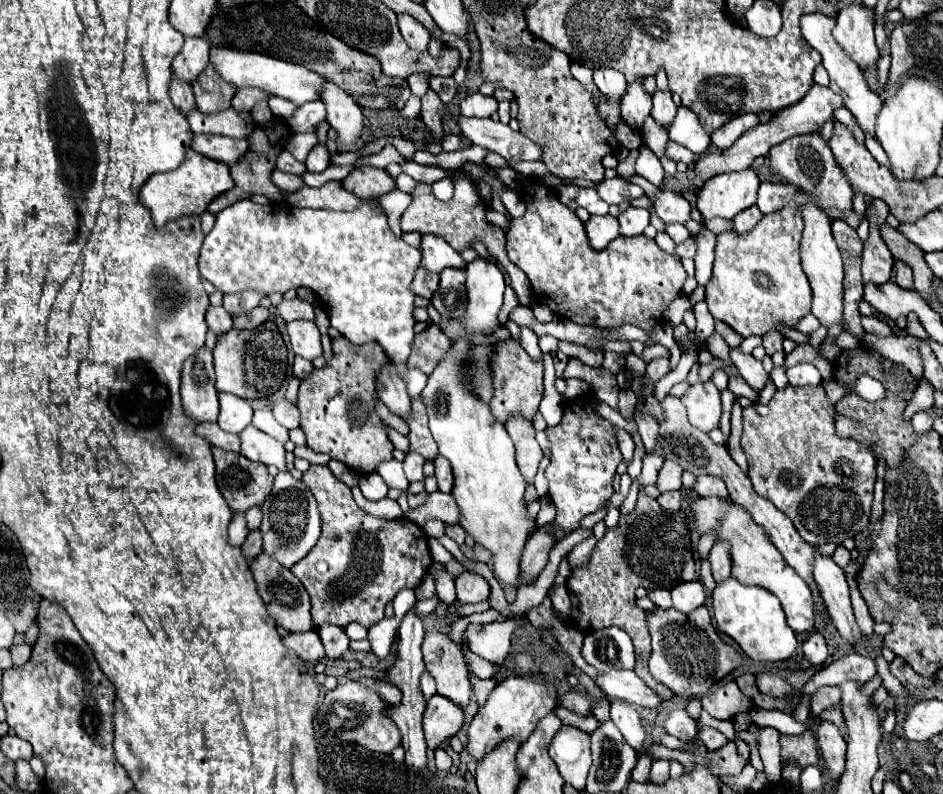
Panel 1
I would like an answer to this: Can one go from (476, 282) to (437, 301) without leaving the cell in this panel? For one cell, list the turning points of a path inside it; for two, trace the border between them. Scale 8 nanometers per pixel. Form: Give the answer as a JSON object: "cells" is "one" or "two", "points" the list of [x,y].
{"cells":"two","points":[[461,321],[462,315],[465,315],[465,310],[468,304],[468,296],[466,293],[465,286],[465,266]]}

